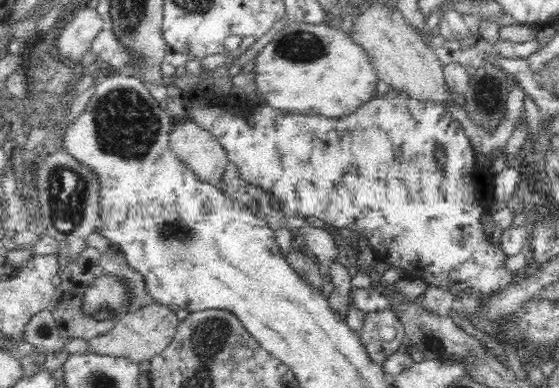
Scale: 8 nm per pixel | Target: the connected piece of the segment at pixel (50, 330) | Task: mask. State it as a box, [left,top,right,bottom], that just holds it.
[24,310,69,353]

